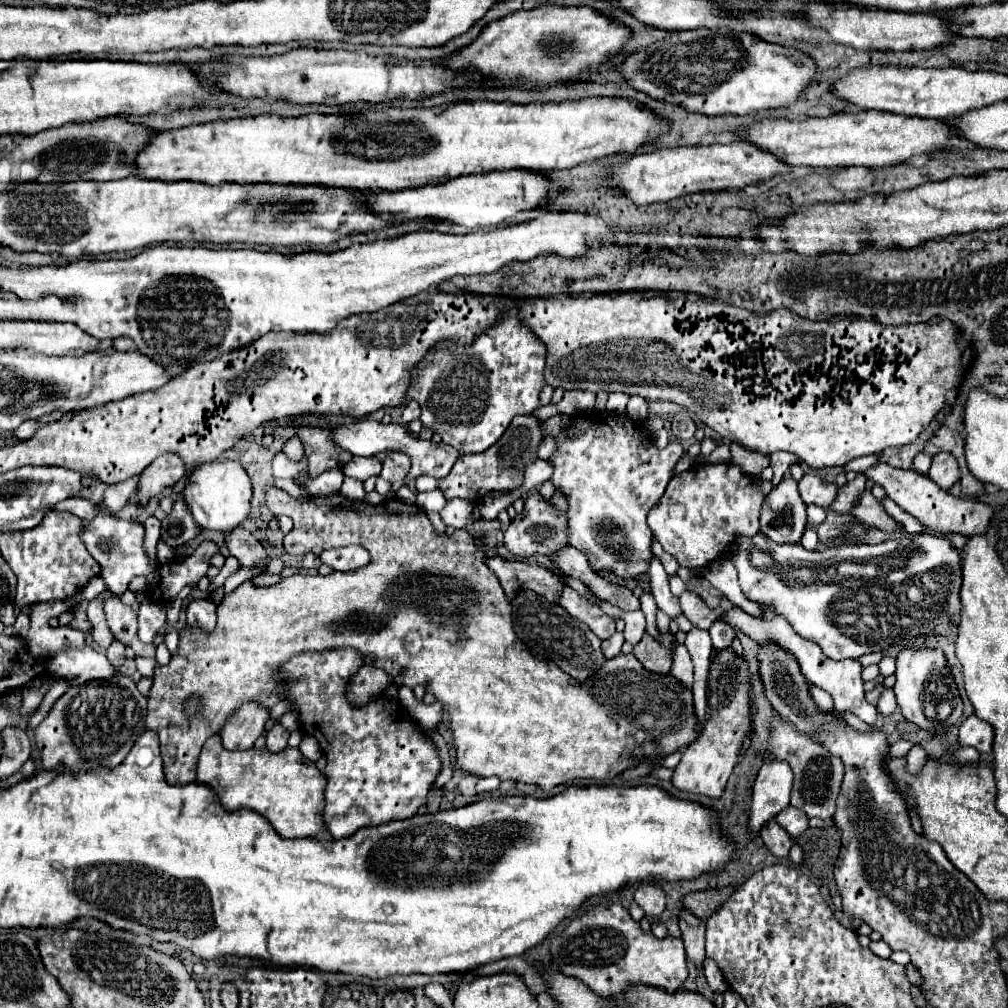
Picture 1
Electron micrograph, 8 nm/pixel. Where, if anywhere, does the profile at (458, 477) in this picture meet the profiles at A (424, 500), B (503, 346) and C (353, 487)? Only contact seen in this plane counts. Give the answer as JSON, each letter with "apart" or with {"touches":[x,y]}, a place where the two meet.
{"A":{"touches":[442,494]},"B":{"touches":[499,438]},"C":"apart"}

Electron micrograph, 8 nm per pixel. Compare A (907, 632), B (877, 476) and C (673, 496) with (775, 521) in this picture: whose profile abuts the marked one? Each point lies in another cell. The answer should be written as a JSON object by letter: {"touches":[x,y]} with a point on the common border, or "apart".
{"A":{"touches":[776,541]},"B":"apart","C":{"touches":[760,513]}}

